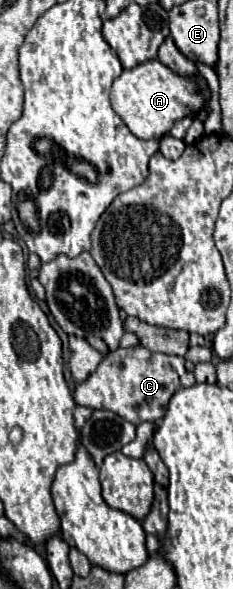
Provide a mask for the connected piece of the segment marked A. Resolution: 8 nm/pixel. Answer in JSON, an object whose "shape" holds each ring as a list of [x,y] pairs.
{"shape":[[[152,59],[134,69],[122,71],[122,75],[116,77],[112,83],[110,101],[114,111],[132,131],[132,135],[136,135],[138,139],[158,139],[172,129],[174,121],[184,117],[196,117],[200,113],[200,109],[206,103],[204,91],[206,91],[204,77],[198,77],[196,81],[178,77],[164,63]]]}

